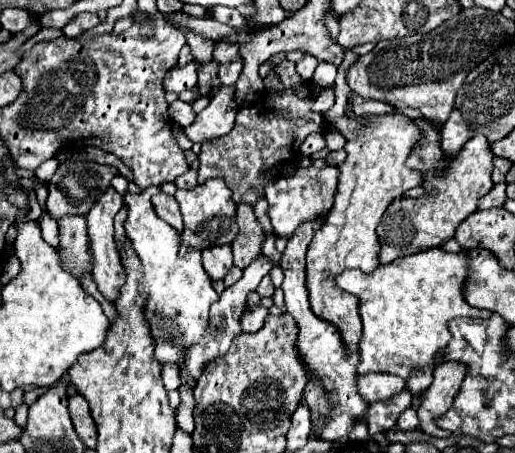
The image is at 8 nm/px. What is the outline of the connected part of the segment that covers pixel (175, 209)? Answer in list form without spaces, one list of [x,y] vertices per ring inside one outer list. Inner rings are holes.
[[[157,193],[153,197],[153,207],[157,211],[157,215],[167,221],[171,227],[175,227],[179,233],[183,231],[183,215],[179,211],[179,203],[175,203],[175,199],[167,193]]]

